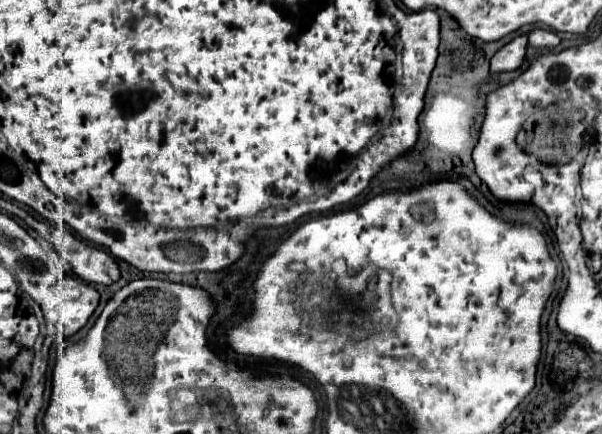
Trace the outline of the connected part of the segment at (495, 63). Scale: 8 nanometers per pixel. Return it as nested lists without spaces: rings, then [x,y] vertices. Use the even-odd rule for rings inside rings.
[[[526,35],[516,37],[514,41],[510,41],[508,45],[504,45],[490,61],[490,73],[506,73],[506,71],[516,71],[522,61],[524,61],[524,53],[526,53]]]

